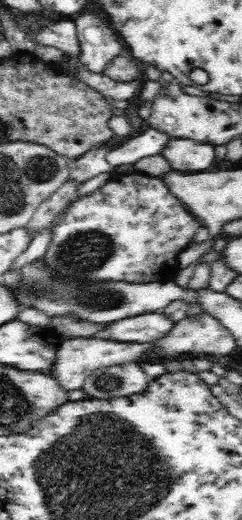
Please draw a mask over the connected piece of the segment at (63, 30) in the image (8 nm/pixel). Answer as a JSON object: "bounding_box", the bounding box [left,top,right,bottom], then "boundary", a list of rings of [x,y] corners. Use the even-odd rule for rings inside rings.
{"bounding_box":[27,20,80,58],"boundary":[[[70,20],[54,23],[50,27],[44,28],[44,30],[28,32],[27,37],[36,44],[54,46],[71,58],[79,58],[80,56],[78,33],[75,23]]]}

